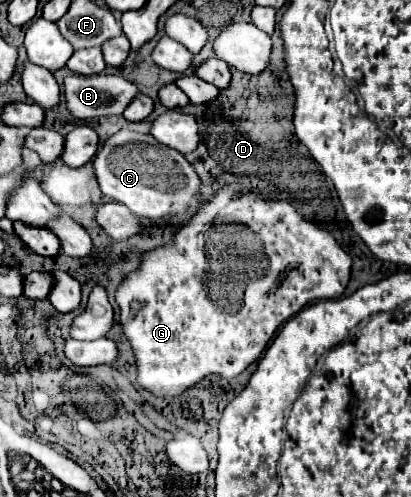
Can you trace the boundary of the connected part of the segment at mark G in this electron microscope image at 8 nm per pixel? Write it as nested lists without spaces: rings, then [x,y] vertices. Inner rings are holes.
[[[233,184],[233,186],[223,186],[217,190],[217,194],[203,204],[203,208],[175,234],[175,240],[171,246],[157,248],[141,258],[141,270],[133,272],[127,276],[127,280],[119,286],[115,300],[121,308],[121,326],[125,336],[131,340],[135,358],[137,358],[137,368],[139,368],[139,384],[147,388],[149,392],[157,396],[177,396],[183,390],[203,382],[203,378],[211,374],[219,374],[223,378],[233,378],[241,374],[251,362],[255,362],[261,352],[267,348],[267,342],[271,340],[273,332],[287,322],[291,316],[295,316],[301,308],[305,308],[309,302],[317,298],[339,298],[349,282],[351,276],[351,256],[335,242],[335,238],[327,232],[317,228],[315,224],[307,222],[291,204],[287,202],[273,202],[273,200],[263,200],[259,196],[241,196],[243,188]]]

